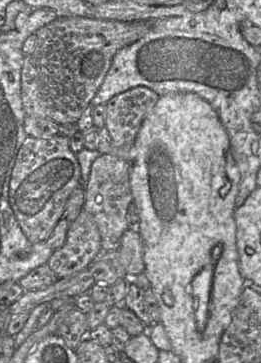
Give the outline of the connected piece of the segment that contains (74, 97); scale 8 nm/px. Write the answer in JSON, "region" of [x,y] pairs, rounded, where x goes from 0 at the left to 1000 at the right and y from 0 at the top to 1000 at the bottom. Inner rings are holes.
{"region":[[[280,44],[218,50],[146,80],[134,88],[134,135],[92,154],[80,193],[80,273],[100,317],[172,325],[226,344],[287,342],[391,231],[441,146],[552,102],[594,55],[479,61]]]}

